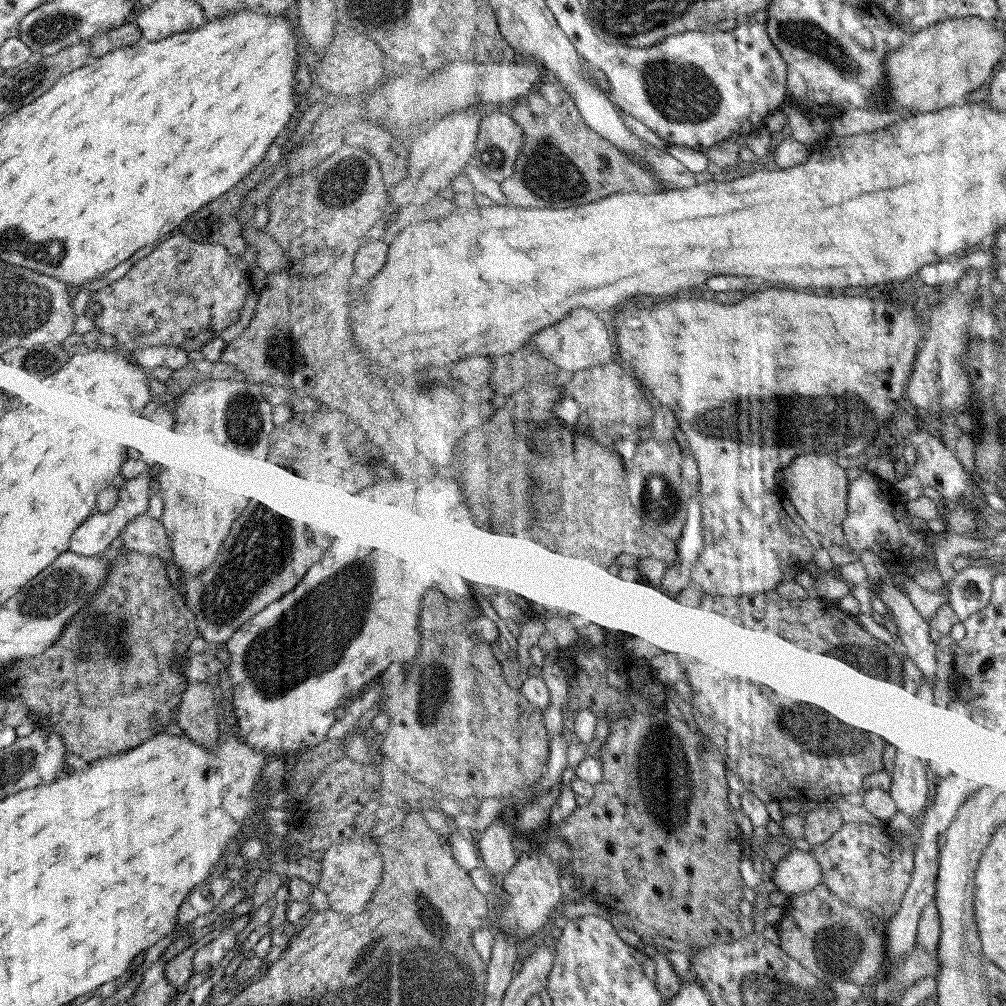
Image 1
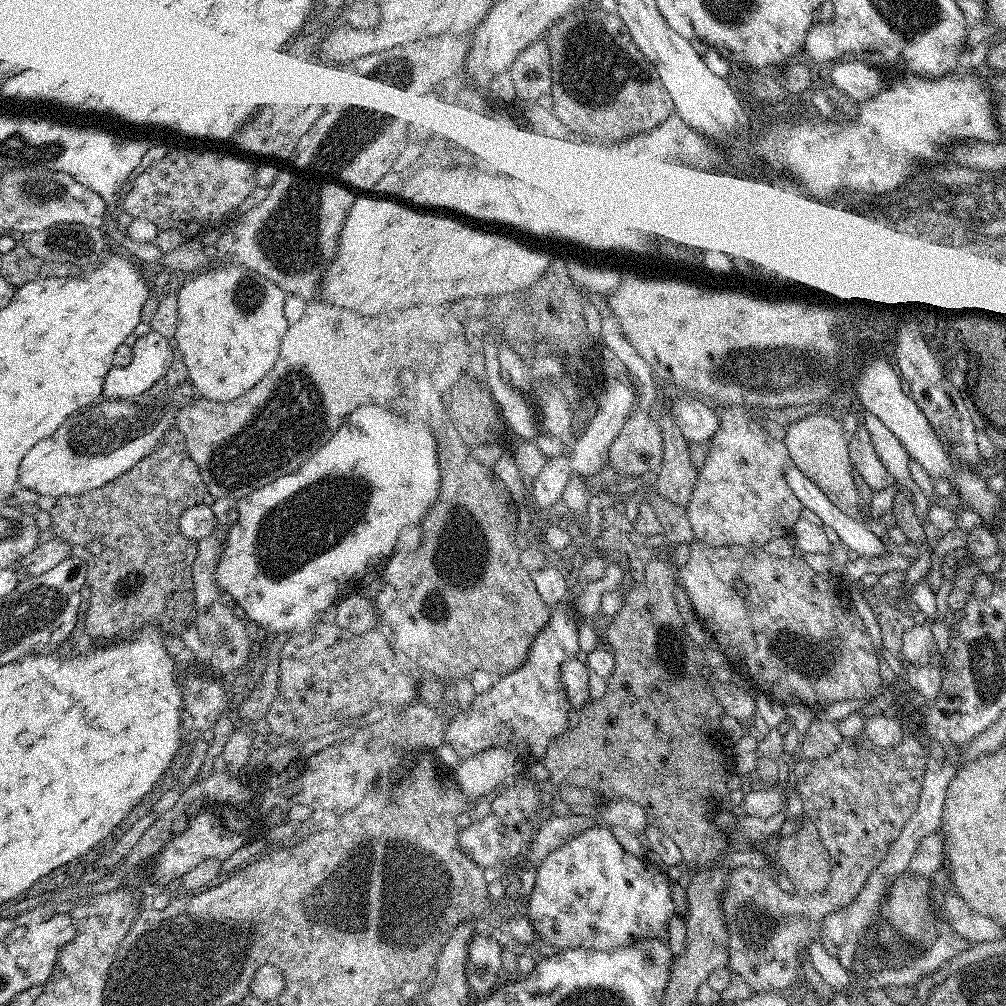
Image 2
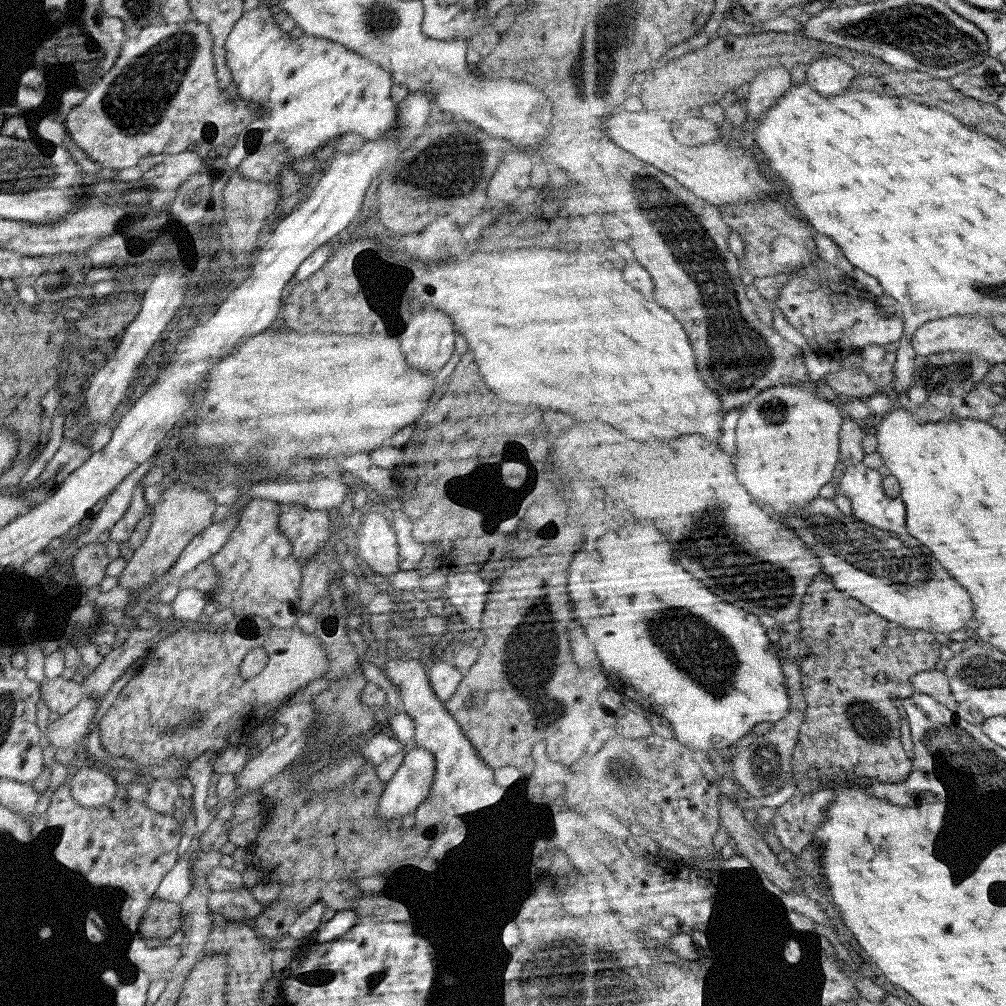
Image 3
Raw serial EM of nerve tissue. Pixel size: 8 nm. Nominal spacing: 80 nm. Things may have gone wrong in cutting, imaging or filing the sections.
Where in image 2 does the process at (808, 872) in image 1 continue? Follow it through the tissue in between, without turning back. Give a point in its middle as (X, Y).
(765, 805)

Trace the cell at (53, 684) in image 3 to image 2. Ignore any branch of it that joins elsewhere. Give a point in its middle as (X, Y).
(921, 645)

